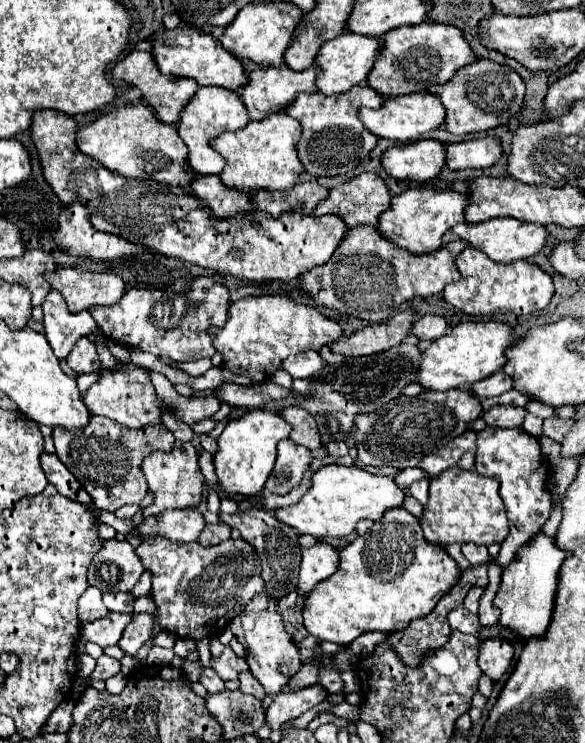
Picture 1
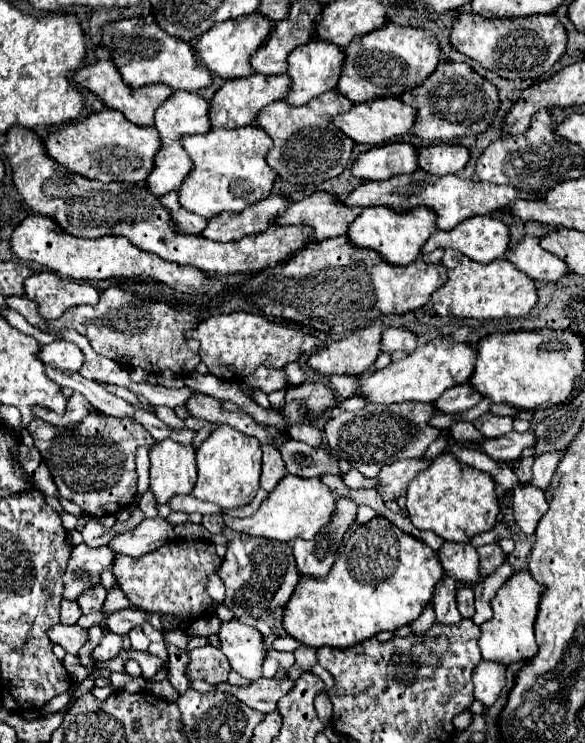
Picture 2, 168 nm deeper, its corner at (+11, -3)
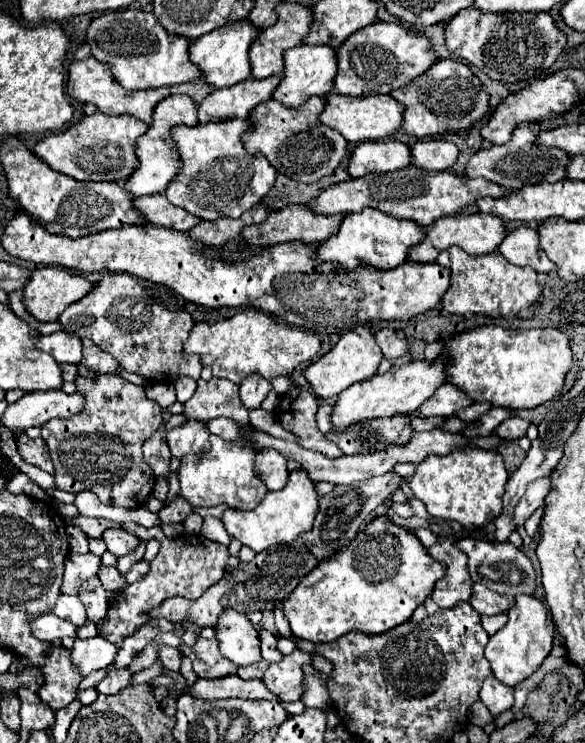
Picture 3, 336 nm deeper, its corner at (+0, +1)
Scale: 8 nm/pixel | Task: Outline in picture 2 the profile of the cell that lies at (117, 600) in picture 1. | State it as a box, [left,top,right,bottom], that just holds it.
[77,586,107,614]

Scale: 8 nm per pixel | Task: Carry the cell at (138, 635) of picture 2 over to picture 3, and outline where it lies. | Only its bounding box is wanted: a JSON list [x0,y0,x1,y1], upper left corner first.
[158,646,182,672]

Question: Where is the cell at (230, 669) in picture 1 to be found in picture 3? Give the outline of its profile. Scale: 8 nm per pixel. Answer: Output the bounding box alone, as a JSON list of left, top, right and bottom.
[190,638,236,678]

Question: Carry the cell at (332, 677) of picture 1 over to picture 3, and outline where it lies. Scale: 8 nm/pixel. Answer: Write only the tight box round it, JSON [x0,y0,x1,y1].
[260,628,282,664]

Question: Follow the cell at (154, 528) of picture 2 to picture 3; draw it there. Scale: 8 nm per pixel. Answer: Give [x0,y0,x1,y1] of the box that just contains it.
[102,528,138,556]

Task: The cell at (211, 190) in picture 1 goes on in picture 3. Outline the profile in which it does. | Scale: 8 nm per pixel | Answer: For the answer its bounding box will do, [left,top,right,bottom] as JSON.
[132,194,200,232]

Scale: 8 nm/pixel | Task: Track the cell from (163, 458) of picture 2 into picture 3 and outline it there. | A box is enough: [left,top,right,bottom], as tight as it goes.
[168,420,210,458]

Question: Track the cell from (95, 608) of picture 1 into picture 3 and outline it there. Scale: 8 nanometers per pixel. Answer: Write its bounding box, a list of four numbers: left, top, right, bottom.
[54,596,86,626]

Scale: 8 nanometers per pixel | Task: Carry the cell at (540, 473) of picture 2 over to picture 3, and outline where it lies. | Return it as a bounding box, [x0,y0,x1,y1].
[512,478,550,526]

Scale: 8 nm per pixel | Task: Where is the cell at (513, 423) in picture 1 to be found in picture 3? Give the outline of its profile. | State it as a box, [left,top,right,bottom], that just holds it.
[494,416,528,440]

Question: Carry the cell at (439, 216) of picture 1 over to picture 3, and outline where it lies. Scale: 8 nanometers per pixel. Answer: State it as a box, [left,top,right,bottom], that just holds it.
[316,208,424,270]

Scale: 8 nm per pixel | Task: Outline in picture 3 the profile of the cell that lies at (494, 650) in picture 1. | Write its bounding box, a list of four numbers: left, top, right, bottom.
[480,676,514,716]

